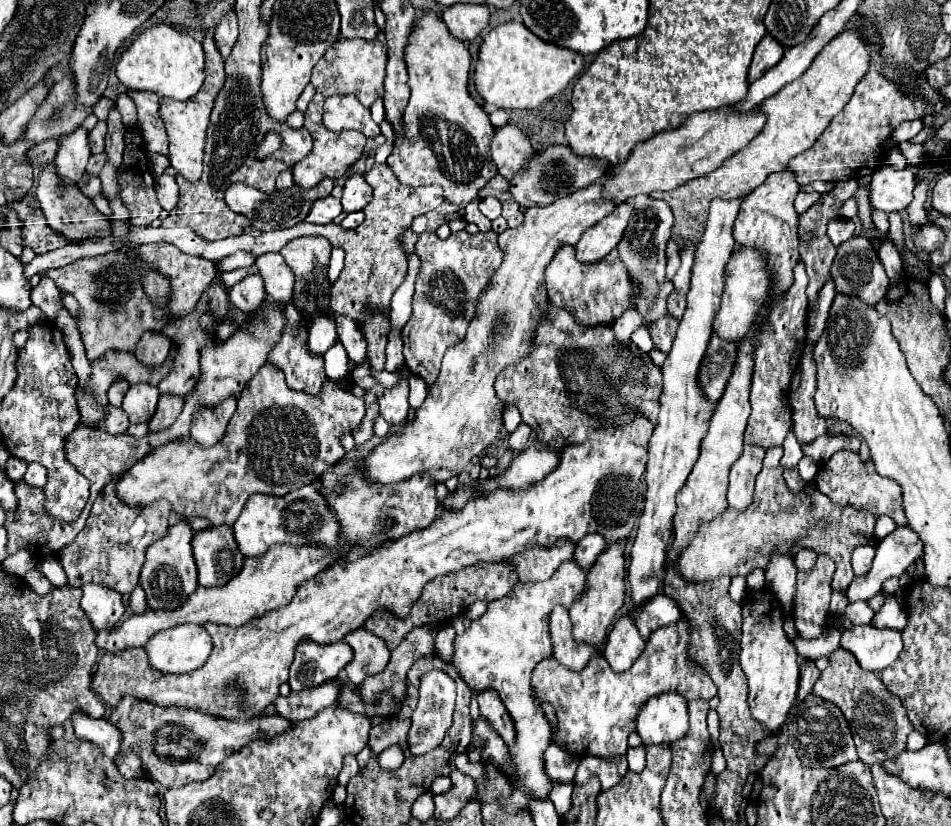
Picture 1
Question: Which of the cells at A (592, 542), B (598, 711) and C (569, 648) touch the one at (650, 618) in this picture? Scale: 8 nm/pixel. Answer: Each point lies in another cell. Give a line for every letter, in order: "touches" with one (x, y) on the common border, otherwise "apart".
A: apart
B: touches (663, 626)
C: apart

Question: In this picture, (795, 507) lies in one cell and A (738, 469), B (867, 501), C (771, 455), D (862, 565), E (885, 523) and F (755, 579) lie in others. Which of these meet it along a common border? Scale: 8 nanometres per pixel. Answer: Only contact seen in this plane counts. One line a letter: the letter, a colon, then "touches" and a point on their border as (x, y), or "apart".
A: touches (751, 497)
B: touches (845, 505)
C: touches (770, 467)
D: touches (853, 550)
E: touches (873, 530)
F: touches (755, 568)

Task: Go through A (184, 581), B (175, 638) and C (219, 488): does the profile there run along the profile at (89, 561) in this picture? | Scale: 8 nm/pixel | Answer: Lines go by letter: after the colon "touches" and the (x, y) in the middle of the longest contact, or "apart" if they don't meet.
A: touches (148, 548)
B: apart
C: touches (144, 504)

